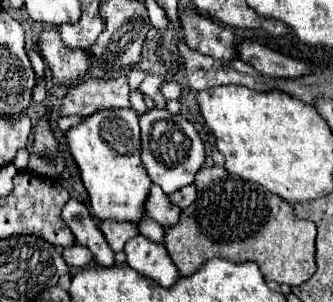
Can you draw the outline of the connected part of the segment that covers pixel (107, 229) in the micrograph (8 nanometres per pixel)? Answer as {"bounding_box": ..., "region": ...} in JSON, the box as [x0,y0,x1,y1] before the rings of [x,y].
{"bounding_box":[101,221,139,251],"region":[[[117,221],[101,223],[101,231],[113,251],[123,251],[125,243],[135,235],[139,235],[139,229],[135,223],[117,223]]]}

